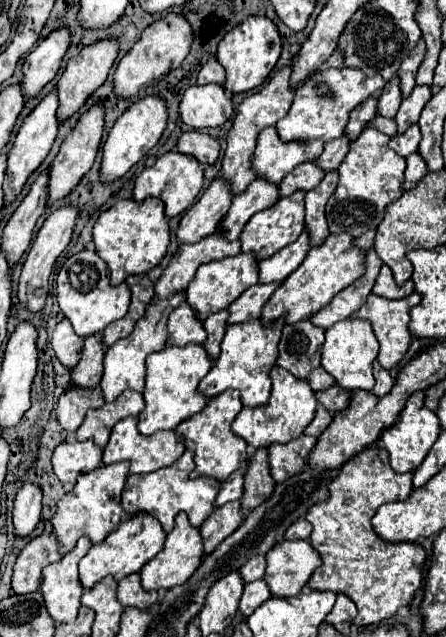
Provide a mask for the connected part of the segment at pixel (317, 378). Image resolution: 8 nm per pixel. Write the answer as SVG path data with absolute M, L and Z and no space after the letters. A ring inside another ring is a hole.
M316 368L308 374L308 384L314 392L318 392L318 390L326 390L326 388L334 386L334 378L330 378L330 374L326 374L326 370Z

